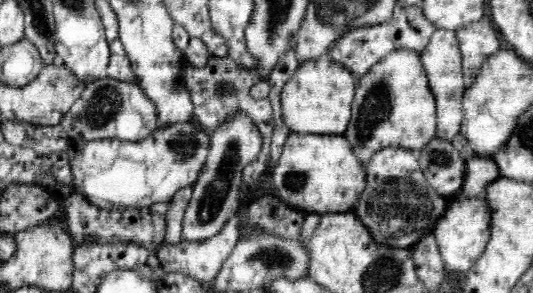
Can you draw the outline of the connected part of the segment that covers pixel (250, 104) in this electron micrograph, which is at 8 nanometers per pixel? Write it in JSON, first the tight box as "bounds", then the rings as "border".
{"bounds":[184,56,274,182],"border":[[[210,56],[207,64],[201,68],[194,65],[185,66],[184,77],[188,83],[189,92],[192,93],[192,101],[196,109],[196,118],[202,128],[211,135],[215,128],[227,120],[233,112],[242,110],[249,115],[252,123],[257,126],[262,136],[262,147],[259,154],[243,169],[242,180],[245,182],[257,182],[264,175],[266,168],[269,166],[270,144],[274,129],[273,124],[273,107],[271,101],[267,99],[254,99],[250,95],[250,88],[257,84],[258,79],[250,72],[241,68],[235,61],[229,57],[217,59]]]}

